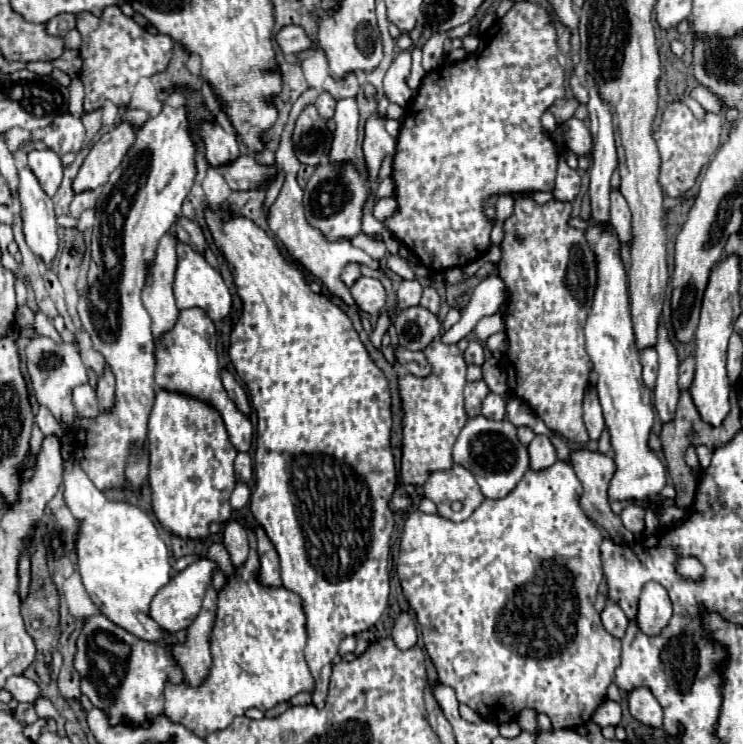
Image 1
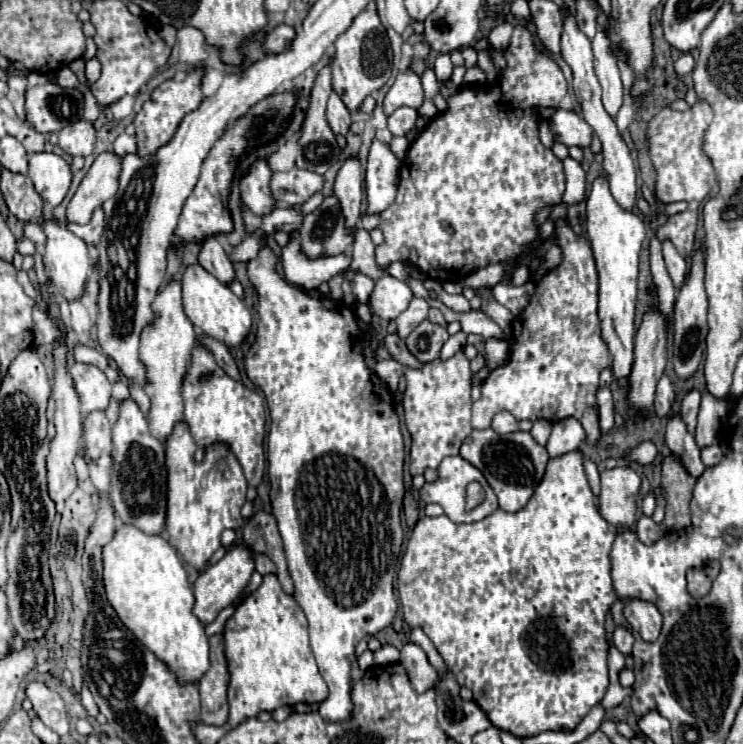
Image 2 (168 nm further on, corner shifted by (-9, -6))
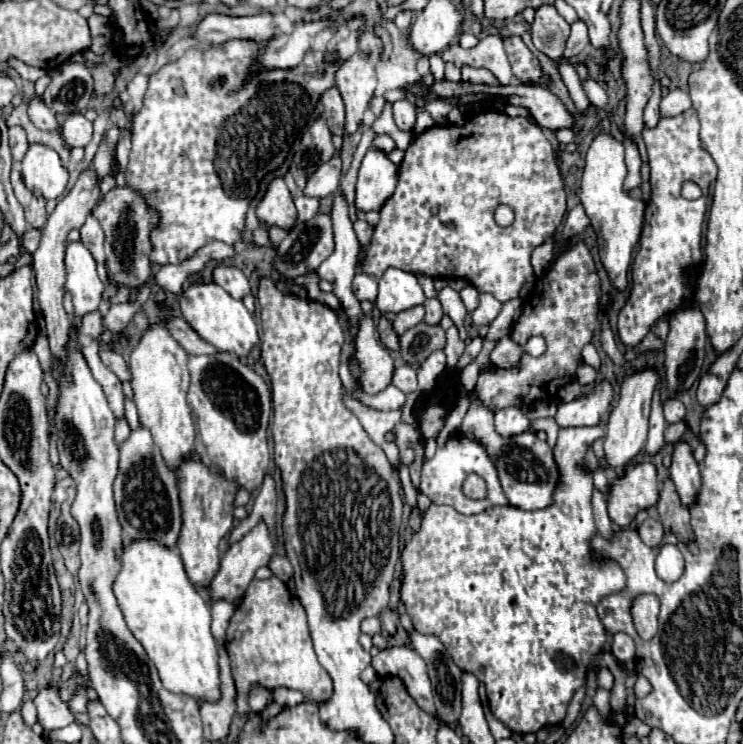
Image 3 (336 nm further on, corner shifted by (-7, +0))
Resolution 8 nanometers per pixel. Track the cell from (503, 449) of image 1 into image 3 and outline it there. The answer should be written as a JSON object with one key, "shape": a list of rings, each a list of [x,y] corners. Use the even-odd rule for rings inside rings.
{"shape":[[[472,391],[470,393],[470,409],[462,421],[462,435],[484,445],[486,447],[486,453],[488,457],[492,457],[492,463],[496,465],[496,471],[498,471],[498,477],[500,477],[500,485],[504,489],[504,495],[508,497],[508,503],[514,505],[514,507],[520,507],[520,509],[542,509],[546,505],[552,503],[552,491],[556,487],[556,481],[558,481],[558,467],[554,463],[554,457],[552,457],[552,447],[546,443],[546,441],[540,441],[534,433],[520,433],[516,437],[500,437],[496,431],[494,431],[494,423],[492,423],[492,411],[488,407],[484,407],[478,399],[476,399],[476,393]]]}

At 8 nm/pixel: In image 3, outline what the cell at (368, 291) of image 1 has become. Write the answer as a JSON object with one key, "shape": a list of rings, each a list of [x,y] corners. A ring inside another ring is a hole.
{"shape":[[[386,269],[378,279],[378,297],[374,305],[382,313],[400,313],[424,301],[426,297],[422,293],[422,287],[412,273],[406,273],[402,269]]]}

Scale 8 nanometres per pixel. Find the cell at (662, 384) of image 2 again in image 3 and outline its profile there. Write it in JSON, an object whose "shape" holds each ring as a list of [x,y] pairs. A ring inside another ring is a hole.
{"shape":[[[670,397],[664,401],[664,419],[668,423],[676,423],[676,421],[686,421],[686,409],[682,405],[682,401],[678,401],[676,397]]]}

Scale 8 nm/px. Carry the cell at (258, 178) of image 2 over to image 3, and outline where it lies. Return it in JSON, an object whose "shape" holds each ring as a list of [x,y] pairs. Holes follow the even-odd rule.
{"shape":[[[276,177],[276,181],[268,183],[266,193],[256,207],[256,215],[268,227],[272,227],[272,225],[278,225],[284,229],[294,227],[296,207],[292,203],[292,195],[282,177]]]}

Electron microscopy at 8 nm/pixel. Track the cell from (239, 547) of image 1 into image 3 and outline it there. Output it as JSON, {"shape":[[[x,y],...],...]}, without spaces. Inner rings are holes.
{"shape":[[[274,555],[272,561],[268,563],[268,567],[270,567],[270,571],[272,571],[278,579],[282,579],[282,581],[288,581],[288,577],[292,575],[292,565],[290,565],[290,561],[288,561],[286,557]]]}

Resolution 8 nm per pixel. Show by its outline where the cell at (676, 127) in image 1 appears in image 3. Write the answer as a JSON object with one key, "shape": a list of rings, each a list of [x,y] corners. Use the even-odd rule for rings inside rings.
{"shape":[[[686,109],[674,117],[660,117],[654,129],[644,127],[642,139],[650,159],[652,197],[646,207],[646,221],[640,237],[638,253],[632,261],[632,291],[626,307],[618,315],[618,335],[624,345],[638,345],[656,319],[674,313],[694,293],[688,269],[702,263],[700,239],[706,215],[708,187],[716,179],[712,157],[700,147],[700,123],[696,109]],[[694,181],[702,189],[702,197],[688,201],[680,195],[682,183]]]}

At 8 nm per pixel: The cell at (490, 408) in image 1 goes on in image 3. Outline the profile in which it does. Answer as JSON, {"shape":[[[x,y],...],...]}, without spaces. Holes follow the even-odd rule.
{"shape":[[[508,407],[494,413],[494,425],[500,435],[512,437],[528,429],[528,417],[518,407]]]}

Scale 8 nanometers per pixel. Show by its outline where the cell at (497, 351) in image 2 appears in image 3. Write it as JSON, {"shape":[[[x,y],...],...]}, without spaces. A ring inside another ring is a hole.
{"shape":[[[502,337],[496,341],[496,347],[490,353],[490,361],[496,367],[512,367],[518,363],[520,355],[524,353],[524,347],[516,345],[510,337]]]}

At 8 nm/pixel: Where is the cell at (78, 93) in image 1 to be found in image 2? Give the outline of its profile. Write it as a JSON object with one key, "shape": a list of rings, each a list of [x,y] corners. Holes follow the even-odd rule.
{"shape":[[[96,57],[88,59],[88,63],[86,63],[86,77],[88,77],[90,85],[100,77],[100,61]]]}

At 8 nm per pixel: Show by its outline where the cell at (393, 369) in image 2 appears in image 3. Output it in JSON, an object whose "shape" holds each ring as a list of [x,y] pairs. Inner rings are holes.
{"shape":[[[400,365],[394,369],[392,385],[398,387],[402,393],[416,391],[416,369],[412,365]]]}

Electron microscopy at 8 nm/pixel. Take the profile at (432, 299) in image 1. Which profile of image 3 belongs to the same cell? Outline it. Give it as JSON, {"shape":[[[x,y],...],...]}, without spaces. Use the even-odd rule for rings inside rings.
{"shape":[[[426,299],[426,301],[424,301],[424,307],[426,307],[426,317],[424,317],[424,321],[426,321],[428,325],[438,325],[440,319],[442,319],[442,315],[444,315],[440,301],[438,301],[438,299]]]}

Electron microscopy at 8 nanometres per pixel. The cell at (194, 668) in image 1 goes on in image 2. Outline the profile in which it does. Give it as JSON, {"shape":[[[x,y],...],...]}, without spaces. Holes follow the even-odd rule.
{"shape":[[[222,635],[210,637],[210,663],[212,667],[198,683],[200,699],[202,699],[202,723],[224,725],[228,719],[226,689],[228,689],[230,673],[226,667]]]}

